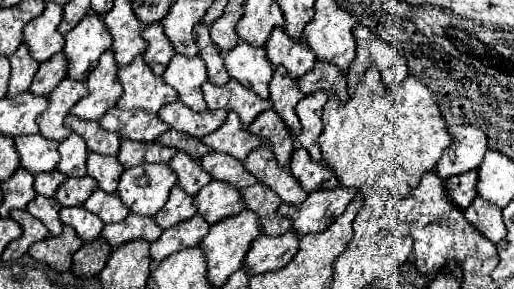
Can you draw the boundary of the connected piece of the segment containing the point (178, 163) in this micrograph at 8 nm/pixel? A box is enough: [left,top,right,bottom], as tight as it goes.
[171,153,213,195]

